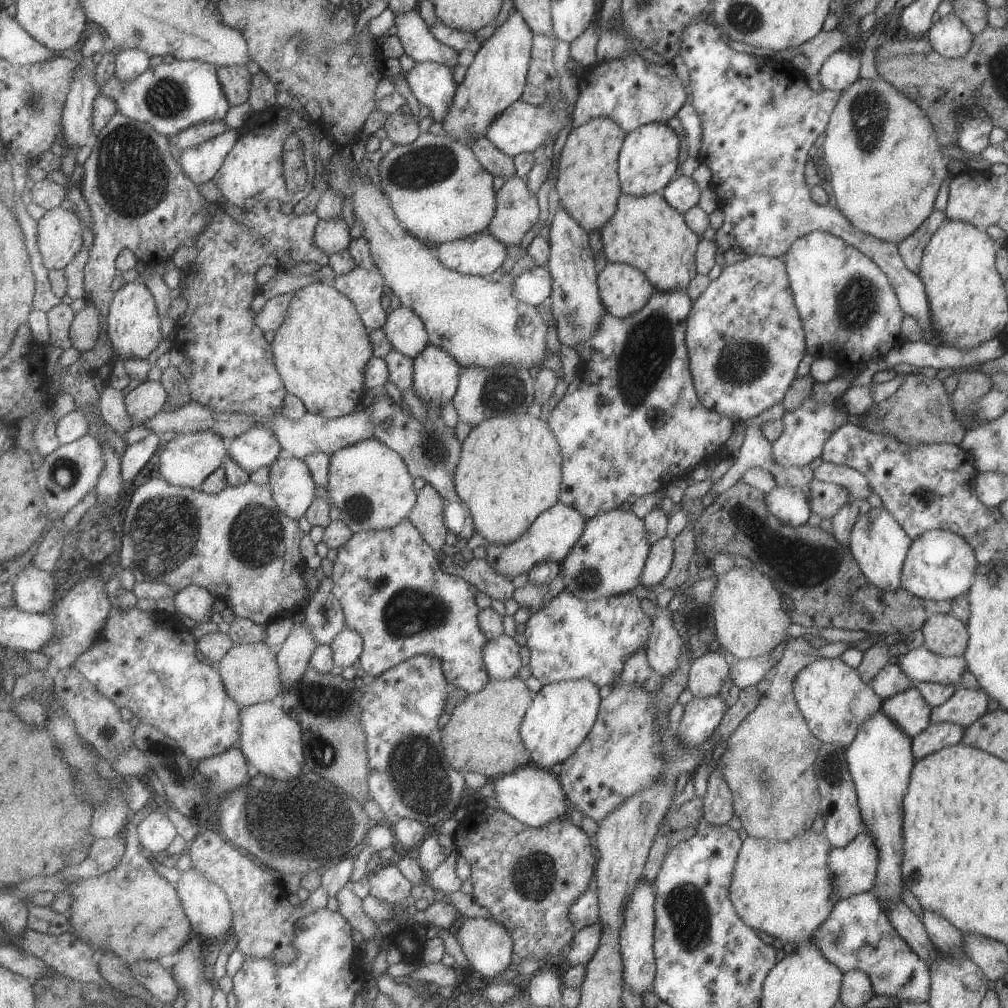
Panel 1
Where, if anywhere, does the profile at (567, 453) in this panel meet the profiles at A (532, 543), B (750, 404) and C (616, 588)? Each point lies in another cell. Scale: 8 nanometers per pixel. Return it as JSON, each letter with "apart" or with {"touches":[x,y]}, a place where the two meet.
{"A":{"touches":[573,508]},"B":{"touches":[691,376]},"C":{"touches":[601,513]}}

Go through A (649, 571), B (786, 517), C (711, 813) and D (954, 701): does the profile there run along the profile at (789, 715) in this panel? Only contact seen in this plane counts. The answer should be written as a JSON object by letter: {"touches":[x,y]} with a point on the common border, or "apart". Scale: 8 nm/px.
{"A":"apart","B":"apart","C":{"touches":[728,789]},"D":"apart"}

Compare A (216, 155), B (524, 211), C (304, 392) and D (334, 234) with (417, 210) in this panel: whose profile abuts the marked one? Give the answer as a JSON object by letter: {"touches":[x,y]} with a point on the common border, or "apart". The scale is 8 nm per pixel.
{"A":"apart","B":{"touches":[493,211]},"C":"apart","D":"apart"}

